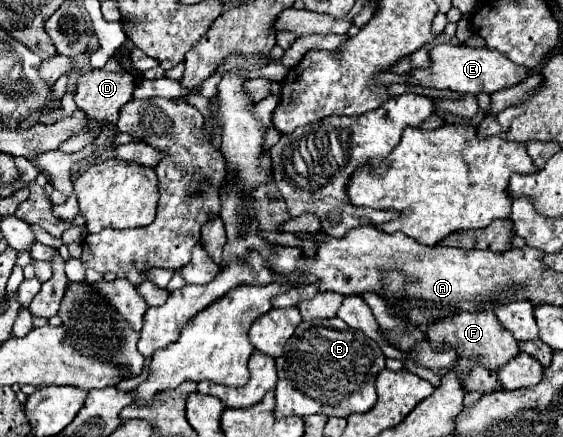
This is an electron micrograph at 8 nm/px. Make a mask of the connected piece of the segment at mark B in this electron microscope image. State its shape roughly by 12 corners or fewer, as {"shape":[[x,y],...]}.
{"shape":[[300,322],[276,358],[276,418],[376,404],[380,344]]}

